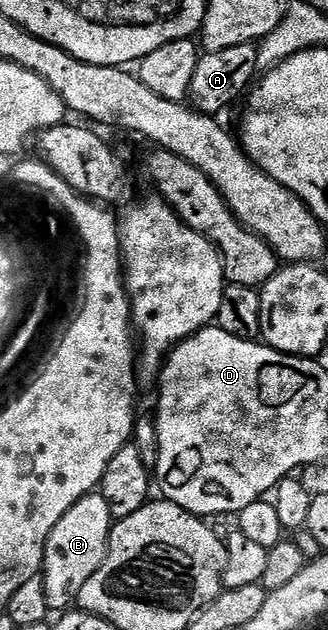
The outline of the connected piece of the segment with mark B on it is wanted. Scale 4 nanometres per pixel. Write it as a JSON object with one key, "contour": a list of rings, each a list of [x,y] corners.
{"contour":[[[99,493],[85,495],[63,517],[59,517],[59,525],[51,529],[51,537],[45,546],[45,562],[43,578],[47,605],[50,612],[61,613],[74,606],[77,594],[91,581],[95,569],[103,565],[109,554],[109,534],[114,525],[113,514],[109,502]]]}

